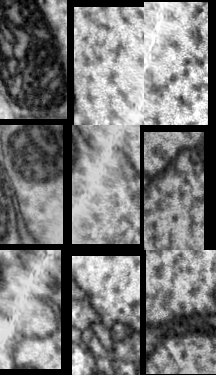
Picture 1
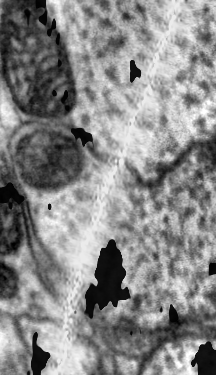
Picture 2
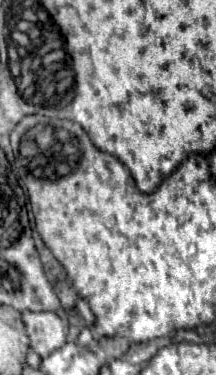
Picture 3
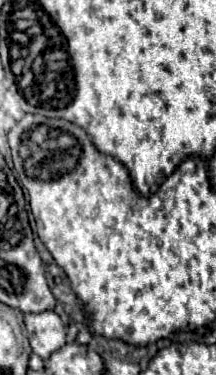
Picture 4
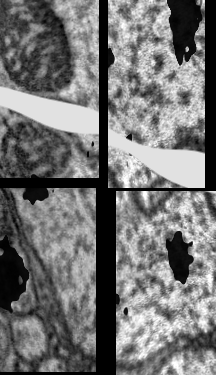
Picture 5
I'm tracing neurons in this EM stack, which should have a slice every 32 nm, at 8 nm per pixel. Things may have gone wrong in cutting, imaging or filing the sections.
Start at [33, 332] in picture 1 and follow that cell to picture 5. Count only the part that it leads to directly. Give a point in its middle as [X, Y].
[31, 338]

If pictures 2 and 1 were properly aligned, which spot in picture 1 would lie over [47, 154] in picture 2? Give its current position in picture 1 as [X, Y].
[36, 148]

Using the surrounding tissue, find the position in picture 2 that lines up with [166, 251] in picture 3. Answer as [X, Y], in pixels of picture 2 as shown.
[168, 244]

